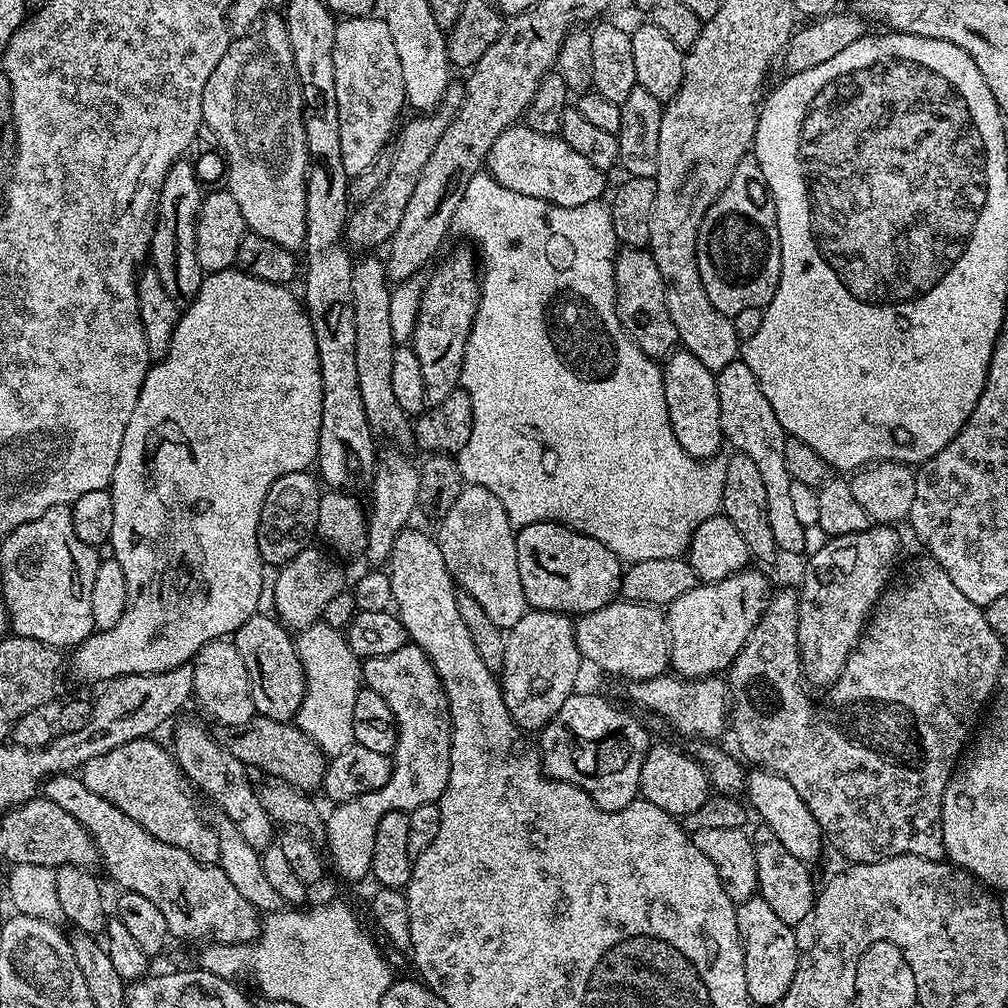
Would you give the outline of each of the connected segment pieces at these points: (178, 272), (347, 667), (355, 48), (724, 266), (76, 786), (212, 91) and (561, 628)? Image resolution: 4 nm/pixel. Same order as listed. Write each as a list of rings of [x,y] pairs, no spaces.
[[[181,158],[166,174],[166,182],[160,191],[160,205],[156,211],[156,229],[152,235],[150,264],[155,268],[162,286],[170,298],[184,306],[193,300],[200,289],[202,273],[196,253],[196,215],[202,199],[202,185],[195,167]]]
[[[323,620],[303,628],[295,637],[296,652],[303,664],[307,690],[296,712],[295,724],[327,755],[340,753],[354,742],[354,705],[363,685],[363,665],[350,650],[347,637]]]
[[[379,15],[349,16],[337,23],[334,34],[334,94],[338,98],[342,166],[351,178],[365,172],[378,153],[389,147],[398,128],[396,119],[406,108],[398,50],[394,50],[394,38],[390,38],[390,26],[386,26]]]
[[[746,155],[734,166],[726,190],[706,210],[696,239],[696,261],[706,298],[729,318],[751,308],[762,310],[774,298],[782,270],[778,214],[756,155]]]
[[[79,775],[52,776],[42,785],[42,796],[43,799],[62,806],[66,814],[72,814],[82,824],[92,835],[92,841],[100,855],[100,864],[108,867],[113,882],[121,884],[119,887],[125,892],[142,894],[142,898],[154,902],[162,918],[166,918],[166,926],[175,939],[177,936],[180,940],[208,940],[204,942],[212,944],[252,944],[259,937],[261,913],[250,902],[246,902],[242,894],[238,894],[238,889],[231,884],[230,878],[226,878],[219,864],[203,864],[190,858],[186,850],[178,850],[178,846],[170,846],[170,842],[154,838],[154,834],[142,830],[134,818],[126,818],[118,806],[106,802],[106,798],[98,798],[98,794],[86,787]]]
[[[268,14],[261,19],[259,25],[252,29],[247,36],[235,37],[229,43],[226,54],[222,54],[222,62],[214,66],[214,74],[206,81],[206,90],[202,90],[202,114],[204,115],[203,127],[208,128],[216,135],[215,143],[219,151],[226,157],[226,180],[228,176],[227,191],[234,194],[234,202],[238,202],[238,210],[242,210],[242,218],[247,231],[262,234],[262,238],[270,238],[270,242],[278,242],[293,250],[304,247],[306,238],[306,186],[308,185],[308,151],[306,150],[306,130],[304,129],[304,103],[300,93],[300,83],[296,77],[294,66],[294,50],[290,50],[290,34],[284,24],[283,15]]]
[[[529,610],[506,632],[506,658],[500,668],[498,679],[500,693],[504,695],[506,710],[510,710],[510,718],[517,728],[532,734],[542,730],[552,721],[554,714],[562,710],[562,702],[574,695],[577,687],[576,675],[580,672],[582,657],[576,645],[576,625],[571,615],[562,612],[537,612]]]

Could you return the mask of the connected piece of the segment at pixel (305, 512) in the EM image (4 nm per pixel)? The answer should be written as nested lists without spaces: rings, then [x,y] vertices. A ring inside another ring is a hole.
[[[311,471],[286,474],[270,486],[258,518],[258,554],[265,565],[289,564],[299,552],[306,550],[313,543],[317,535],[321,495],[321,485]]]

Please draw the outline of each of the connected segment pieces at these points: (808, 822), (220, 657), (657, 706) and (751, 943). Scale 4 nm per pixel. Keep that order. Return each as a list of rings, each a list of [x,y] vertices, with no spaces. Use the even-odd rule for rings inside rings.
[[[767,768],[749,771],[746,776],[747,796],[751,811],[760,815],[759,823],[770,826],[770,830],[774,830],[774,835],[778,837],[778,842],[782,842],[782,846],[786,846],[786,850],[790,850],[794,858],[807,865],[819,858],[820,851],[826,848],[824,831],[818,826],[814,814],[810,814],[810,806],[806,806],[802,798],[798,798],[798,790],[794,790],[794,786],[786,782],[786,778],[768,771]]]
[[[231,639],[212,640],[202,646],[195,660],[191,661],[191,666],[195,703],[200,703],[218,723],[225,724],[231,730],[240,730],[251,725],[256,716],[256,707],[250,694],[250,678],[246,674],[246,662],[242,662],[242,654],[238,654]]]
[[[675,674],[637,680],[627,685],[628,696],[640,708],[661,716],[688,736],[697,736],[700,742],[716,742],[730,724],[730,693],[728,685],[719,675],[701,676],[699,680],[681,678]]]
[[[754,895],[746,902],[736,905],[736,921],[740,945],[744,951],[744,969],[746,970],[746,990],[748,999],[753,1005],[779,1005],[780,1000],[790,990],[790,982],[794,982],[796,968],[802,955],[801,945],[796,945],[793,925],[782,922],[770,905]]]

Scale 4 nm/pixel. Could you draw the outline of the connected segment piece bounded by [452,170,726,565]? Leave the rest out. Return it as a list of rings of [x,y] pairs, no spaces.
[[[484,170],[470,178],[470,186],[466,186],[466,194],[462,194],[462,202],[452,219],[452,226],[457,233],[460,231],[462,235],[469,236],[480,247],[484,268],[482,264],[482,275],[479,277],[480,301],[460,371],[460,388],[470,398],[472,407],[472,429],[470,442],[462,446],[455,462],[461,481],[465,485],[473,484],[490,490],[490,494],[502,502],[502,510],[506,510],[510,522],[517,529],[534,522],[564,524],[590,538],[598,538],[598,542],[602,542],[602,546],[606,546],[606,550],[613,552],[625,565],[650,562],[650,558],[683,557],[687,553],[688,543],[692,541],[692,535],[702,526],[702,522],[721,511],[726,463],[720,458],[696,460],[686,454],[686,450],[678,446],[678,438],[674,438],[666,410],[661,365],[653,357],[638,350],[638,346],[624,333],[618,322],[614,282],[618,241],[614,234],[611,207],[604,206],[601,212],[600,207],[599,203],[595,203],[563,208],[542,198],[514,194],[514,190],[506,190],[506,186],[499,184]]]

